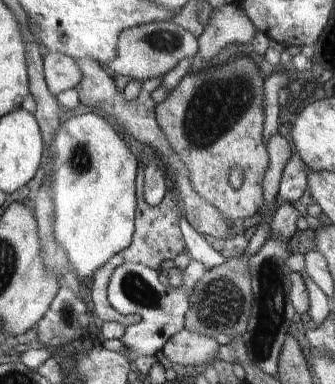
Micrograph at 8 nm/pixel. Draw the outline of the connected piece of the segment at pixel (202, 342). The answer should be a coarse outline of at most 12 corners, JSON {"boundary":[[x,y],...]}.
{"boundary":[[183,329],[163,348],[180,366],[216,360],[214,337]]}

